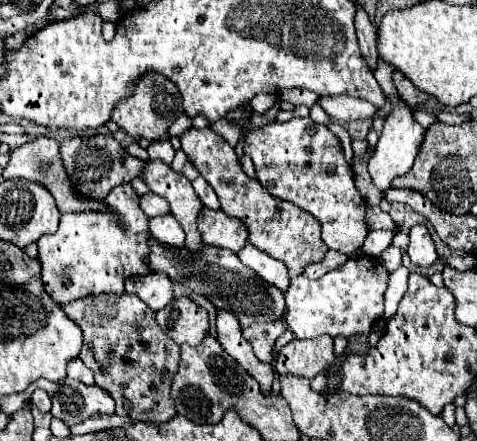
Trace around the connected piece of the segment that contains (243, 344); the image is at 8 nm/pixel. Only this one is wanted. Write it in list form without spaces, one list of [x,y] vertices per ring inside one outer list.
[[[222,309],[216,311],[216,333],[222,349],[230,357],[234,357],[250,375],[254,375],[254,379],[258,379],[262,391],[270,391],[274,381],[274,369],[272,365],[262,363],[254,355],[252,345],[242,335],[242,327],[238,319],[230,311],[222,311]]]

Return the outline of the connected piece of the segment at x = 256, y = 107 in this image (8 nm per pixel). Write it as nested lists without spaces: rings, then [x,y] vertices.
[[[258,95],[258,99],[254,99],[254,103],[250,103],[250,111],[256,115],[262,115],[266,113],[276,101],[276,95]]]

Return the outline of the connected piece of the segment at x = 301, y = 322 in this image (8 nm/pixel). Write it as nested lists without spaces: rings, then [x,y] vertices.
[[[350,257],[344,265],[328,271],[320,279],[298,275],[286,293],[286,325],[298,339],[330,335],[346,337],[368,335],[384,315],[384,291],[388,287],[388,271],[376,257]]]

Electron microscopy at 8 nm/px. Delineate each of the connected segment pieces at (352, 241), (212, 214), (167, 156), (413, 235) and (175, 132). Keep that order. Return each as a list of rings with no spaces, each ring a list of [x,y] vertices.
[[[310,117],[270,123],[254,129],[244,139],[244,153],[254,161],[260,185],[278,199],[290,201],[320,221],[324,243],[340,253],[356,253],[366,235],[366,207],[354,185],[352,167],[346,163],[340,139]]]
[[[204,207],[198,219],[198,229],[206,245],[222,247],[238,253],[248,243],[248,229],[242,221],[230,219],[224,211]]]
[[[168,139],[152,141],[146,151],[148,151],[148,159],[160,159],[160,161],[164,161],[166,165],[170,165],[172,159],[174,159],[174,149],[172,149],[172,145],[170,145]]]
[[[414,225],[410,229],[408,255],[410,255],[412,263],[418,267],[430,267],[438,259],[434,241],[432,241],[432,237],[424,225]]]
[[[180,115],[180,117],[172,123],[172,127],[170,127],[170,131],[168,131],[168,133],[170,133],[172,137],[180,137],[180,135],[182,135],[182,133],[186,133],[190,127],[192,127],[190,117],[188,117],[188,115]]]

